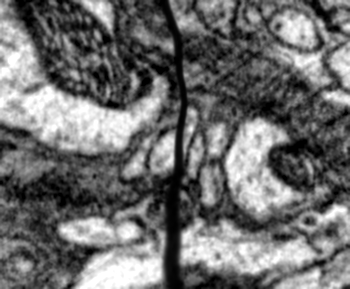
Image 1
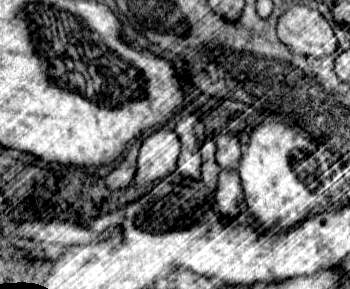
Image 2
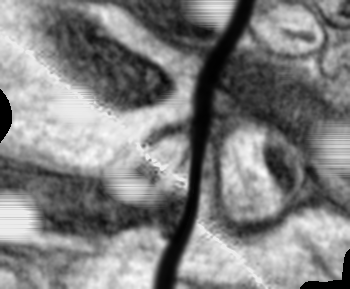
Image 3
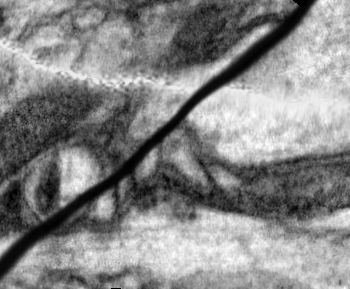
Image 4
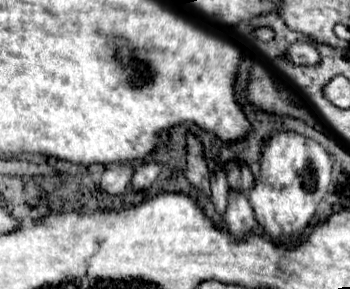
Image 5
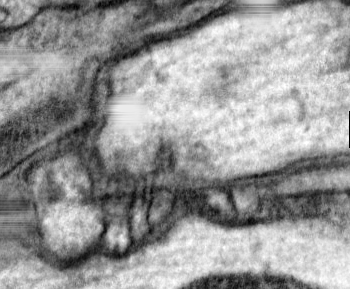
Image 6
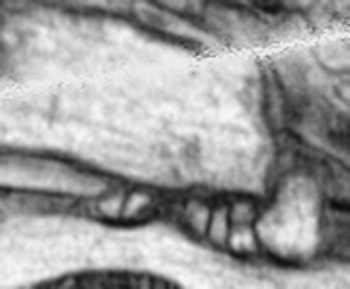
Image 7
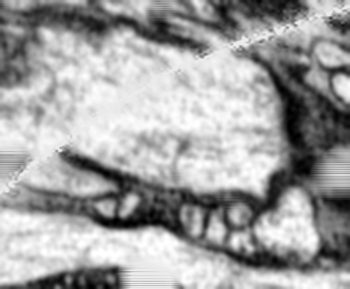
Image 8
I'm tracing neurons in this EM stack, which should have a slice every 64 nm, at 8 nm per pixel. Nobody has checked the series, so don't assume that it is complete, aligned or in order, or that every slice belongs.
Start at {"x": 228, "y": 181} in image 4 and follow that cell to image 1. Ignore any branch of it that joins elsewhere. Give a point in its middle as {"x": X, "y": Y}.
{"x": 131, "y": 171}

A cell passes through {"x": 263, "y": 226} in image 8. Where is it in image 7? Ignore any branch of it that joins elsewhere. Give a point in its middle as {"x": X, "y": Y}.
{"x": 289, "y": 228}

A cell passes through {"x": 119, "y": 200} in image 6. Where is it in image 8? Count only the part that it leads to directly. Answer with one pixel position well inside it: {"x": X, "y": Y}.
{"x": 240, "y": 213}

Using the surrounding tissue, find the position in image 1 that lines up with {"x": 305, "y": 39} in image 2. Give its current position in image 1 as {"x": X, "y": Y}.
{"x": 292, "y": 40}

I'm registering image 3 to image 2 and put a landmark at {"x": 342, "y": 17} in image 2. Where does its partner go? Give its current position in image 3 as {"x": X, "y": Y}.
{"x": 328, "y": 11}

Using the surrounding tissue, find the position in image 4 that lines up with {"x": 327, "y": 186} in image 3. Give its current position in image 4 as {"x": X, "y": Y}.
{"x": 1, "y": 203}

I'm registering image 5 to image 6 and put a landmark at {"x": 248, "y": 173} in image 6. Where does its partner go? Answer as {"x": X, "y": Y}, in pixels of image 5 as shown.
{"x": 111, "y": 159}

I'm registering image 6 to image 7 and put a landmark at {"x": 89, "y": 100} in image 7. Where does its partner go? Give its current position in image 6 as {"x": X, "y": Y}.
{"x": 268, "y": 104}

